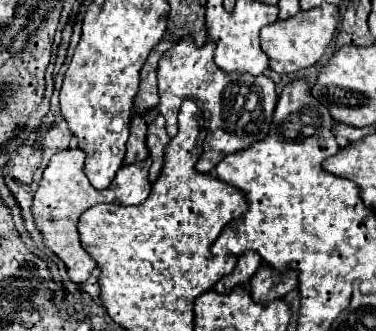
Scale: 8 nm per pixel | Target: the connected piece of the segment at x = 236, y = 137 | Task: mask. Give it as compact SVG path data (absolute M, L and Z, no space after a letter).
M185 36L181 42L171 46L159 60L157 66L157 88L159 88L159 114L147 128L147 148L151 156L151 168L149 168L149 182L153 184L161 172L163 166L163 152L169 144L169 136L177 134L177 112L185 98L193 98L201 104L203 110L211 114L211 126L213 126L213 146L209 152L209 164L203 164L199 172L209 174L215 164L227 156L241 152L249 148L251 144L263 140L269 134L273 112L277 104L275 84L267 76L249 76L249 74L227 74L221 72L213 64L213 42L207 42L205 46L197 48L193 46L193 38Z

